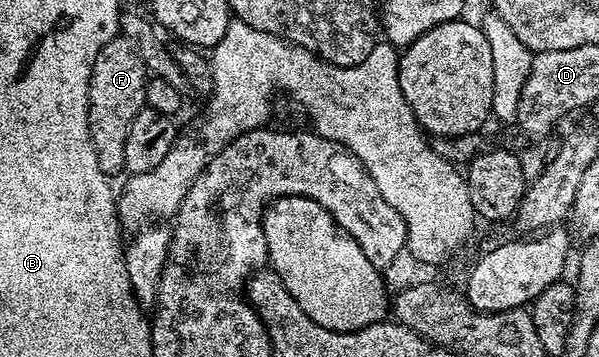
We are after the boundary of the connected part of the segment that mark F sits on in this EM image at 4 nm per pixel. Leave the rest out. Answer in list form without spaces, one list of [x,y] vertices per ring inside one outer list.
[[[118,34],[96,57],[92,65],[90,92],[88,93],[88,129],[90,140],[96,153],[96,161],[107,177],[123,174],[124,141],[128,141],[128,129],[142,108],[146,106],[146,84],[148,72],[140,53],[128,41],[128,37]]]

